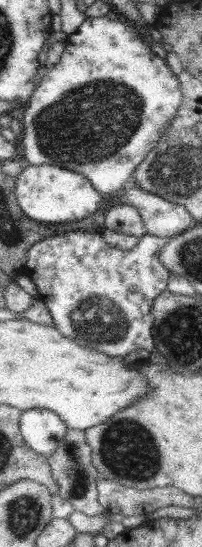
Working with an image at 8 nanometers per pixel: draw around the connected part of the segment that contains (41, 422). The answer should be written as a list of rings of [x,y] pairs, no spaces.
[[[43,408],[23,410],[21,428],[28,448],[45,457],[59,446],[67,432],[60,416]]]

